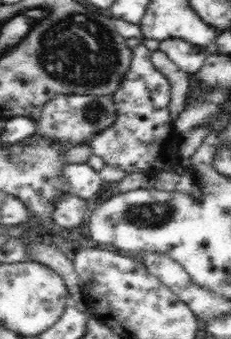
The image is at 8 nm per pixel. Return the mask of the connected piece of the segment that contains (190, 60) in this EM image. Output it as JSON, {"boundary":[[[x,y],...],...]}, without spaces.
{"boundary":[[[170,37],[159,43],[161,52],[164,52],[172,63],[193,75],[199,68],[204,66],[206,50],[204,47],[186,42],[180,38]]]}

